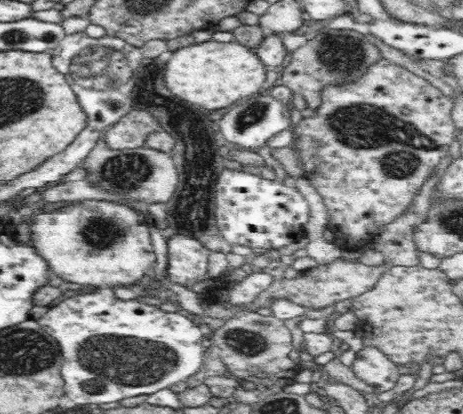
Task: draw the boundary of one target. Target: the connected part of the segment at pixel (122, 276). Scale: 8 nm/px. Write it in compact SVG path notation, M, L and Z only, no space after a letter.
M74 201L52 212L37 212L31 217L30 239L61 280L81 286L130 286L141 282L155 262L149 224L137 210L112 201Z

